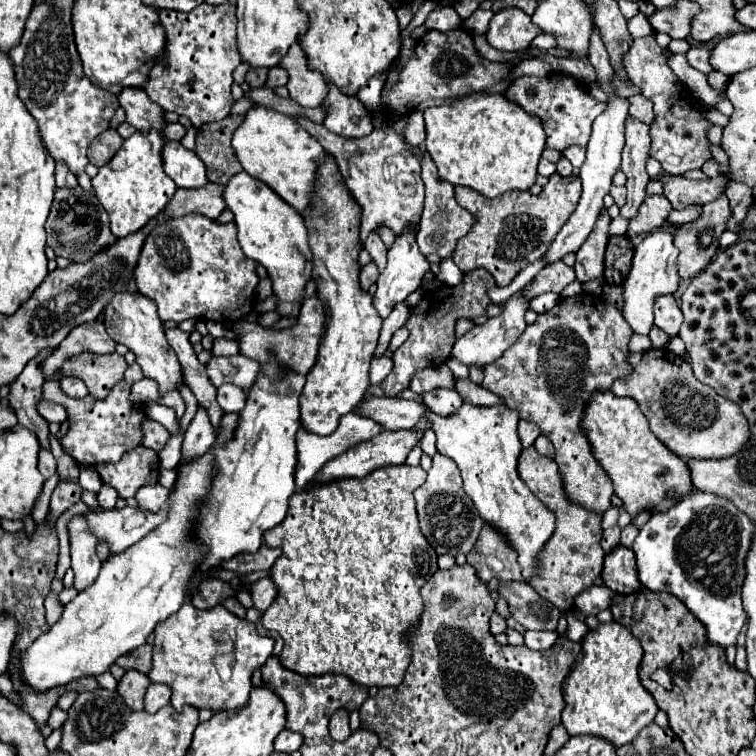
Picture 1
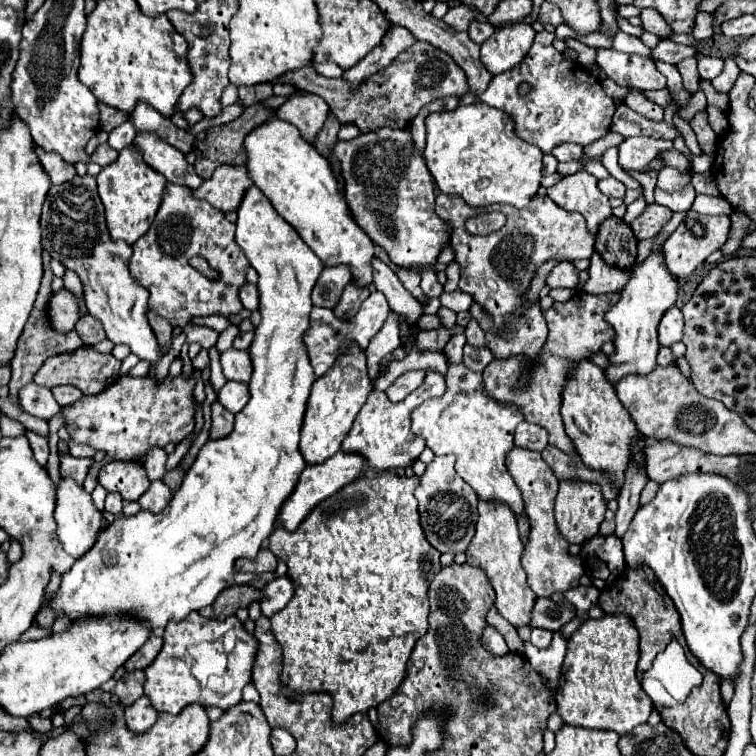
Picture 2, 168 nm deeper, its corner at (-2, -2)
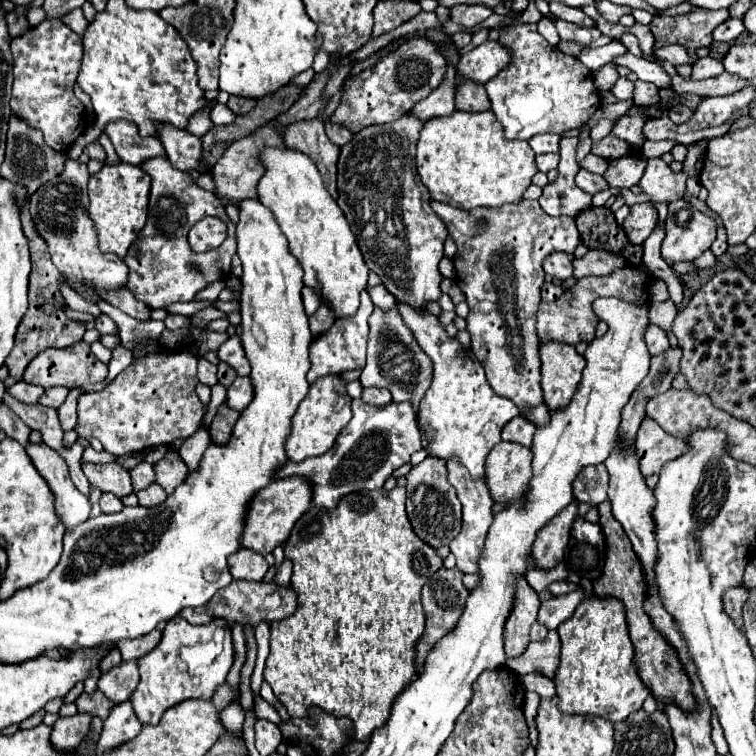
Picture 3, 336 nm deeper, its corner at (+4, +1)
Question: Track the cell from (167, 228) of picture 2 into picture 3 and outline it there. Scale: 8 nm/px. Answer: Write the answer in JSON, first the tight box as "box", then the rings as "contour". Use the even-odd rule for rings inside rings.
{"box":[124,156,236,308],"contour":[[[166,156],[150,158],[140,168],[152,178],[148,222],[140,232],[140,238],[124,258],[130,268],[126,288],[146,306],[162,308],[174,302],[190,302],[196,292],[210,282],[224,280],[230,274],[230,260],[236,254],[236,224],[226,216],[224,204],[212,194],[202,190],[188,172],[176,170]],[[204,216],[216,216],[228,224],[228,238],[220,248],[196,254],[188,246],[188,230]]]}

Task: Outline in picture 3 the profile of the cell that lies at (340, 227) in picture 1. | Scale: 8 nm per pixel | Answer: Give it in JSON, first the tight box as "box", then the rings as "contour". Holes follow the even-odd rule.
{"box":[286,376,352,462],"contour":[[[338,376],[318,378],[314,384],[310,384],[310,390],[308,390],[306,398],[300,402],[300,406],[294,414],[290,438],[286,440],[288,460],[302,462],[310,456],[320,456],[320,454],[328,452],[334,446],[336,436],[340,434],[340,430],[352,418],[350,402],[352,402],[352,398],[346,394],[346,382],[342,382]]]}

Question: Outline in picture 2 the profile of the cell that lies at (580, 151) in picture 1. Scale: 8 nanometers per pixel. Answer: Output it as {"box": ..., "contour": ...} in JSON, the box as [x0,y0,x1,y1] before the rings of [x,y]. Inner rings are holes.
{"box":[552,143,582,161],"contour":[[[564,143],[564,145],[558,145],[556,149],[552,149],[552,155],[558,161],[580,161],[582,159],[582,147],[572,145],[572,143]]]}

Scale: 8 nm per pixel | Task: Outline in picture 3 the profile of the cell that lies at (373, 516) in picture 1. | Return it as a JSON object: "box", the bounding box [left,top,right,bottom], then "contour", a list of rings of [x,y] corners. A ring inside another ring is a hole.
{"box":[264,488,442,742],"contour":[[[380,488],[370,494],[344,496],[336,512],[310,508],[294,524],[284,544],[286,558],[294,562],[292,586],[298,594],[298,608],[292,616],[270,624],[270,654],[266,658],[264,680],[292,718],[304,718],[312,706],[332,716],[350,718],[350,738],[356,742],[366,742],[372,730],[388,720],[394,698],[416,676],[416,642],[424,634],[420,590],[442,568],[438,552],[414,534],[404,502],[406,488],[390,492]]]}

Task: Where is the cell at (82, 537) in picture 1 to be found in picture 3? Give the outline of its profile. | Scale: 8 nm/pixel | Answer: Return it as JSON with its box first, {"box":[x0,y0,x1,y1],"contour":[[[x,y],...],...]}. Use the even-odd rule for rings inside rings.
{"box":[26,442,90,528],"contour":[[[28,442],[26,454],[30,456],[40,476],[50,484],[56,496],[56,512],[66,524],[66,528],[74,528],[76,524],[84,522],[90,516],[90,500],[84,494],[80,494],[72,484],[64,458],[56,450],[48,448],[44,442]]]}

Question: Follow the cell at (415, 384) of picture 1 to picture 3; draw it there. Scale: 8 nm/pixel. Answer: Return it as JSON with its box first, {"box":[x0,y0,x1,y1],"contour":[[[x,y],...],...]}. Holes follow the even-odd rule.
{"box":[362,388,390,406],"contour":[[[364,388],[362,400],[372,406],[386,406],[390,404],[390,392],[384,388]]]}

